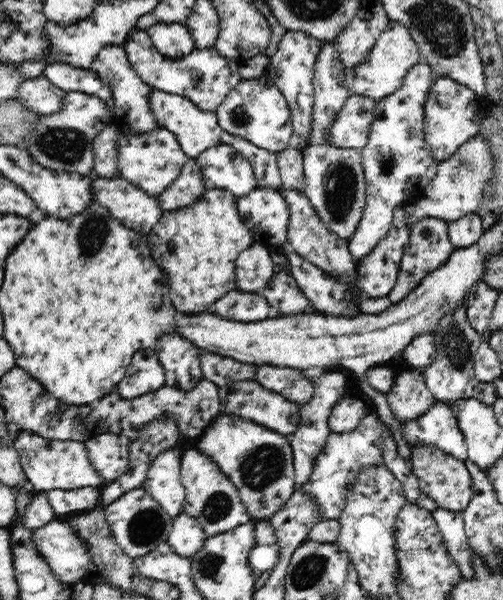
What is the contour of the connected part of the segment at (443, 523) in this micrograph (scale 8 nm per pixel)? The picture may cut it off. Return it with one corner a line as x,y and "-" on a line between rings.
437,508
432,511
434,520
438,525
442,538
451,554
453,561
458,564
458,570
465,579
473,579
475,570
471,566
472,547
469,545
465,530
462,513

